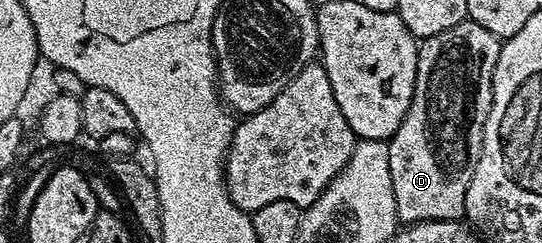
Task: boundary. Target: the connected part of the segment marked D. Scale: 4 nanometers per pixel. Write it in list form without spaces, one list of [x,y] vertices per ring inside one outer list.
[[[468,17],[452,25],[452,29],[444,29],[444,33],[421,40],[412,101],[400,129],[388,140],[388,169],[392,169],[392,193],[396,193],[399,224],[458,221],[465,216],[468,185],[480,157],[484,121],[492,105],[492,73],[502,45],[503,40]]]

